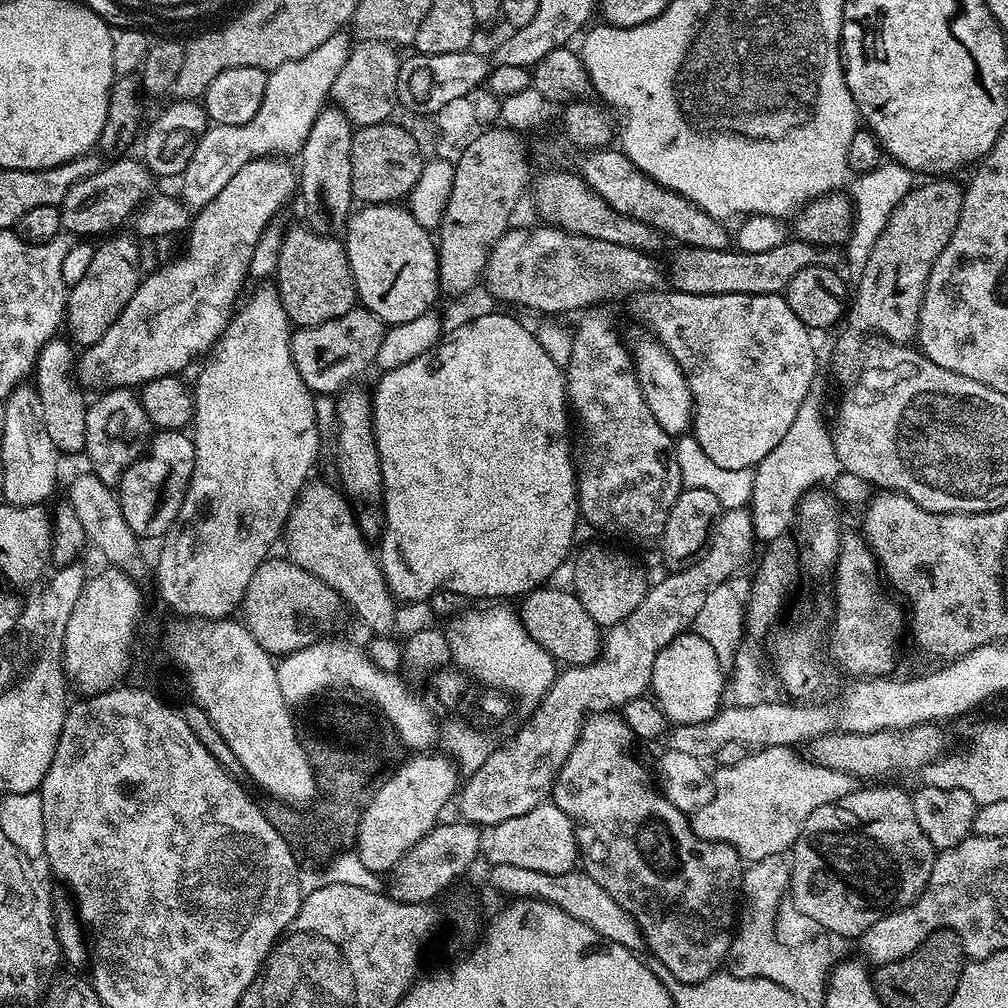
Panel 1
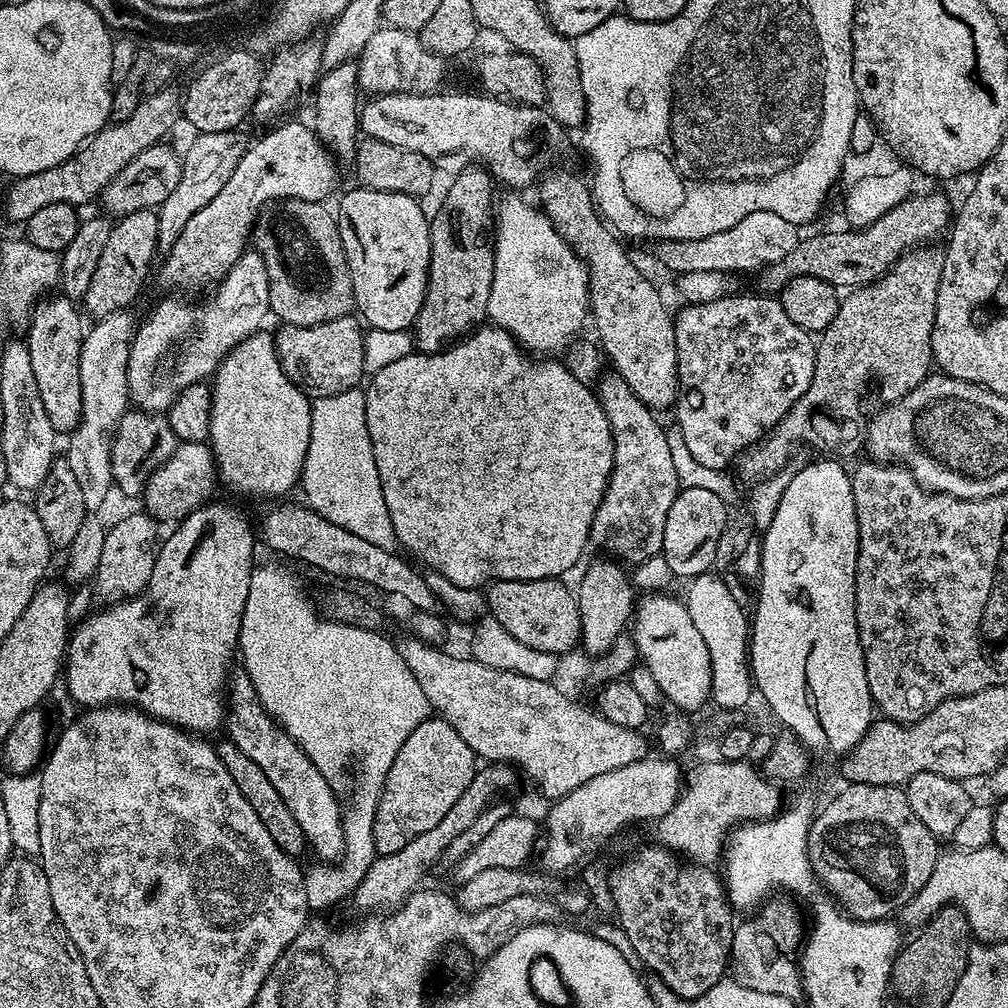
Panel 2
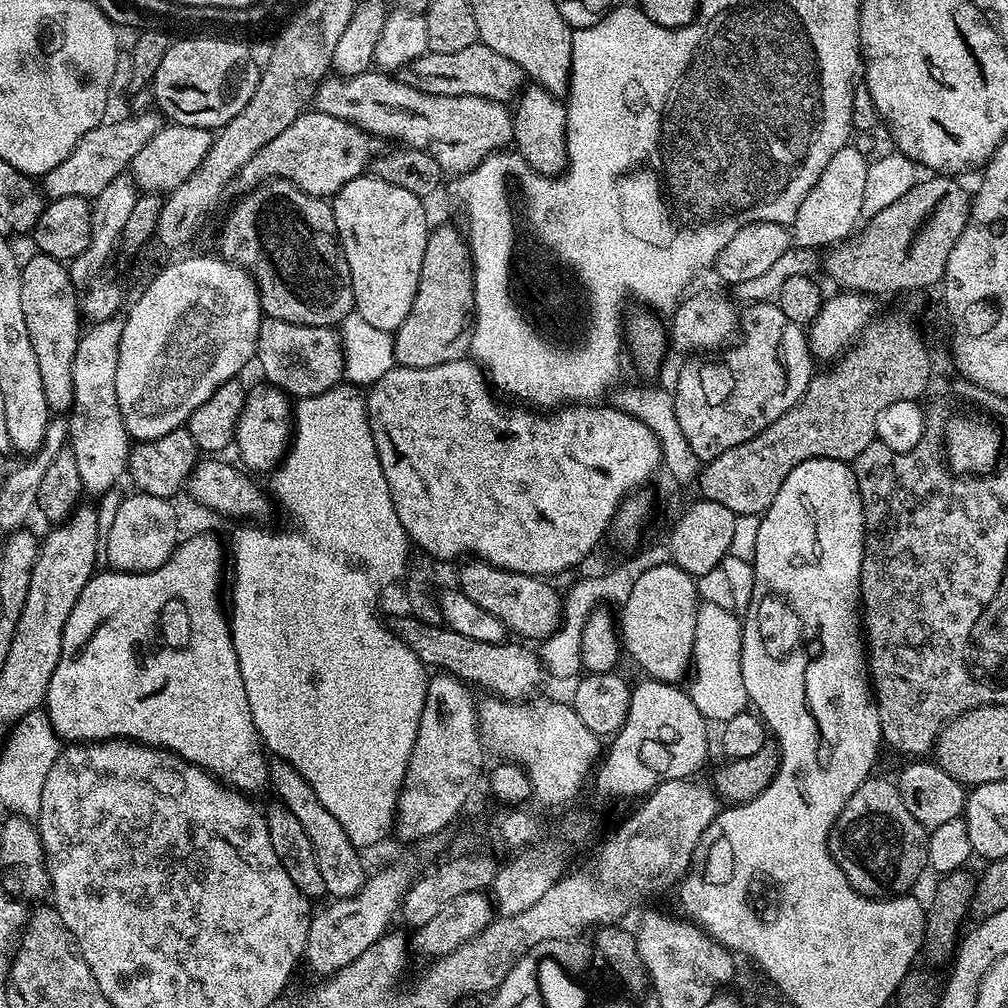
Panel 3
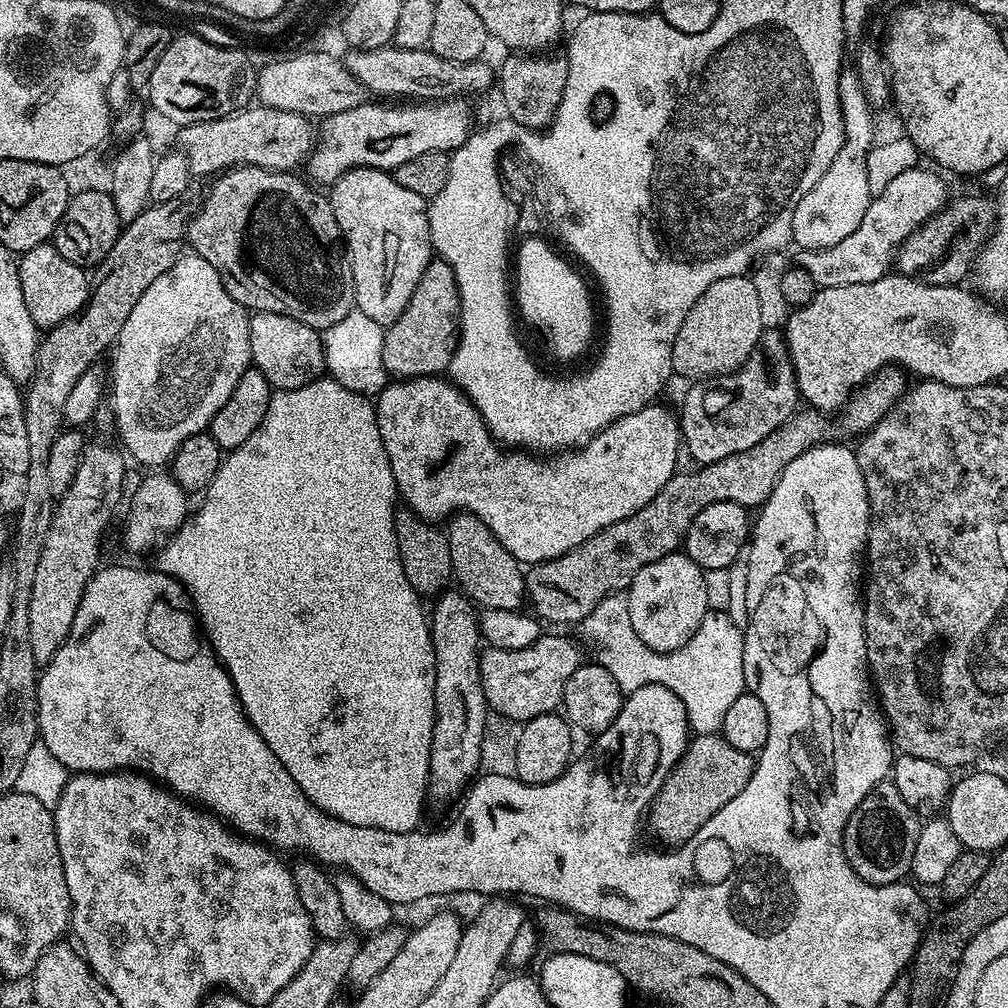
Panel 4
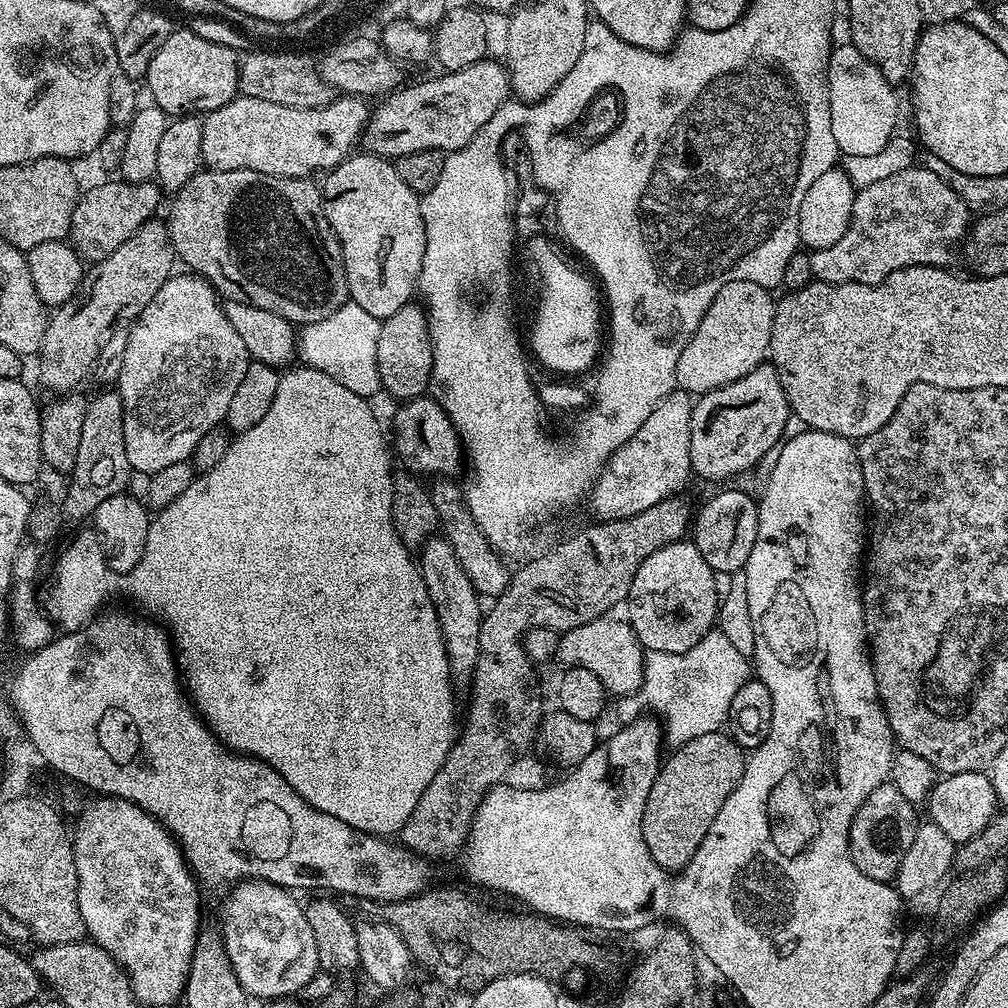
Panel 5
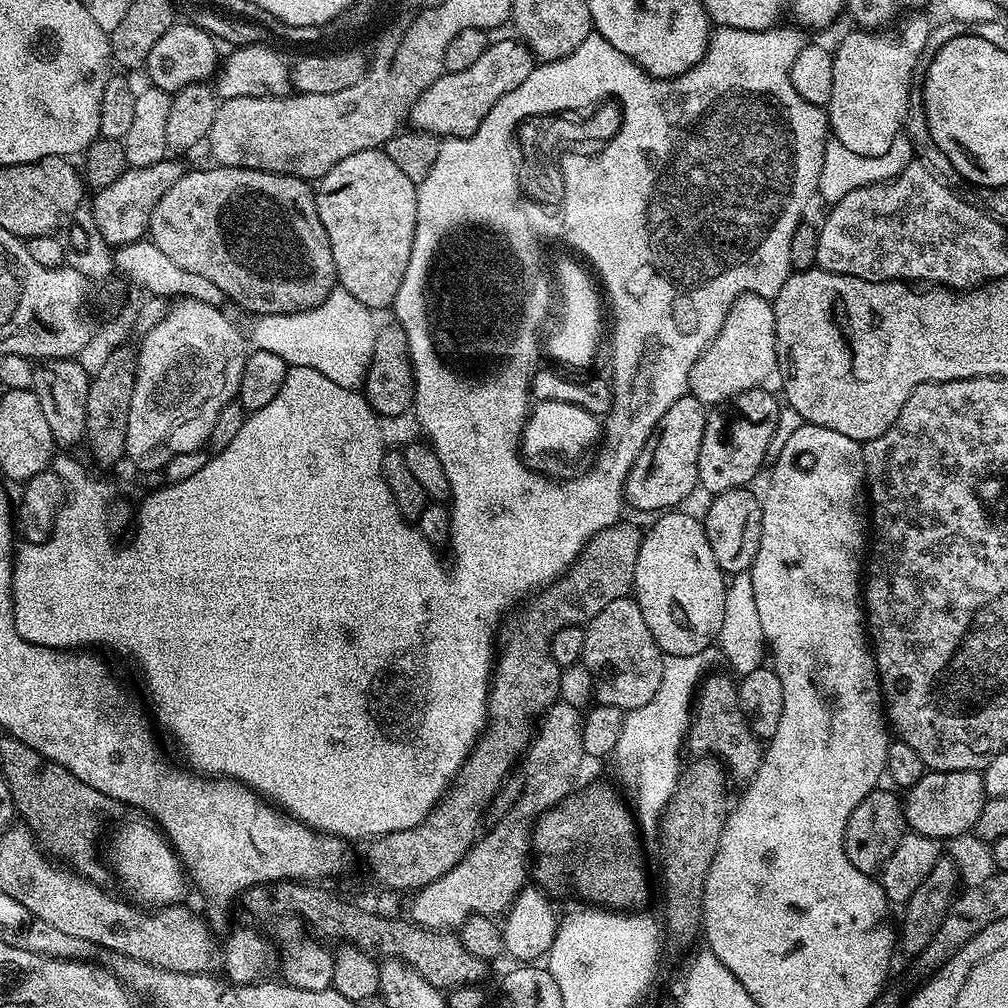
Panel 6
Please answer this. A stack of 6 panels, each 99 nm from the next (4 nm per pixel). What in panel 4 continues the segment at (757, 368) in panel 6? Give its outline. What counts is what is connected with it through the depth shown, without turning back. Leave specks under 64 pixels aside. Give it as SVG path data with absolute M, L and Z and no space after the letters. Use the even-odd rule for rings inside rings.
M751 275L718 278L706 294L694 302L672 351L672 370L677 377L689 376L692 382L704 382L707 376L723 378L736 373L749 356L760 347L761 336L766 331L764 308L760 305L760 292Z

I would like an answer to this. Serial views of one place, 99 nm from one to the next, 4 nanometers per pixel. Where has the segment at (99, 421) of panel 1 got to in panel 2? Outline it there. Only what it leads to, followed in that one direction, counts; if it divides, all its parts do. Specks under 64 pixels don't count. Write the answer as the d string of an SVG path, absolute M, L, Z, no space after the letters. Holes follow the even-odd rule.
M128 410L116 424L111 437L110 466L112 467L113 485L124 496L139 497L143 493L150 474L170 454L174 454L177 446L174 430L163 415L139 410Z

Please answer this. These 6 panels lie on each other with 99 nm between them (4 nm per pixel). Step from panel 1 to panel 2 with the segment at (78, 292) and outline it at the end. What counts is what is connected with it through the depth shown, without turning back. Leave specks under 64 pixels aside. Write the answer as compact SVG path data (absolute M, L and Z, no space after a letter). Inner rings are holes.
M151 208L134 210L134 214L119 217L112 224L110 238L106 238L106 246L102 246L102 255L98 257L98 266L94 269L94 276L90 281L90 288L86 290L82 301L82 308L92 318L101 318L111 312L127 309L132 299L140 292L144 279L148 276L148 267L152 264L152 256L157 255L156 239L158 238L158 218Z

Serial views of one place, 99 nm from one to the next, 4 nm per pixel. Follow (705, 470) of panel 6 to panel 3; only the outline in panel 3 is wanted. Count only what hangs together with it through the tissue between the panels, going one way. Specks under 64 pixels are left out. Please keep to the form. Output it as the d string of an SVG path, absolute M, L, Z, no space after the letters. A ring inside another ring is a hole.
M761 302L747 305L741 313L740 335L738 344L727 347L720 360L712 358L692 358L686 363L676 378L675 416L687 441L691 452L701 463L708 463L726 450L741 445L756 437L766 426L770 426L778 418L790 410L805 393L806 386L814 375L814 357L808 349L808 338L805 329L799 324L790 322L786 314L774 302Z

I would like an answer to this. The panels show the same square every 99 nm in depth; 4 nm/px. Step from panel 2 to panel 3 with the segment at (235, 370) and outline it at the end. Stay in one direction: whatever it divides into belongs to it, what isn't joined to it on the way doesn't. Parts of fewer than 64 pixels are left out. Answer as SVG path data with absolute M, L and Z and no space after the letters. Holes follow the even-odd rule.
M260 382L257 388L247 389L234 441L234 448L240 451L240 456L244 459L245 469L257 468L265 474L271 473L284 459L293 431L294 408L285 393L267 382Z

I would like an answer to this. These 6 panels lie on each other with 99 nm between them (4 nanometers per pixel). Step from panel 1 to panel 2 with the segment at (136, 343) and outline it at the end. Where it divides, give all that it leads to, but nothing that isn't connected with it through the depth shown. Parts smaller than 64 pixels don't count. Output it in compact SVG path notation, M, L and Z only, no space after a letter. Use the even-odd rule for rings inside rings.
M280 124L261 140L245 147L234 174L226 178L222 190L182 226L178 242L163 257L160 280L168 288L204 288L220 283L249 247L252 225L260 209L274 200L327 201L336 180L336 168L328 148L304 124Z

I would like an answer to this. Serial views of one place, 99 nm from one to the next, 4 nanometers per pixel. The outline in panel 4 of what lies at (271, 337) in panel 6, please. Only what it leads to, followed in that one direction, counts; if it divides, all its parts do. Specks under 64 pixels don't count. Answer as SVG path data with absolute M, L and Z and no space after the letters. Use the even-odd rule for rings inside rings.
M353 310L342 318L342 322L334 322L334 326L323 329L324 366L327 375L337 380L346 390L354 390L359 396L375 398L390 383L390 377L382 362L382 342L385 325L374 322L374 318L366 318L358 310Z

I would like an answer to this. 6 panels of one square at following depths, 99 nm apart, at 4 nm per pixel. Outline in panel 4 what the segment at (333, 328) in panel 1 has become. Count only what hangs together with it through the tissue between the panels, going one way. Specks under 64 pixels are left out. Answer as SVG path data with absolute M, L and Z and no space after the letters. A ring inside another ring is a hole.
M252 312L248 318L248 325L250 326L252 364L272 383L273 389L298 390L298 386L306 386L325 375L324 342L317 329L298 322L298 318L286 318L286 314L270 314L269 312Z

